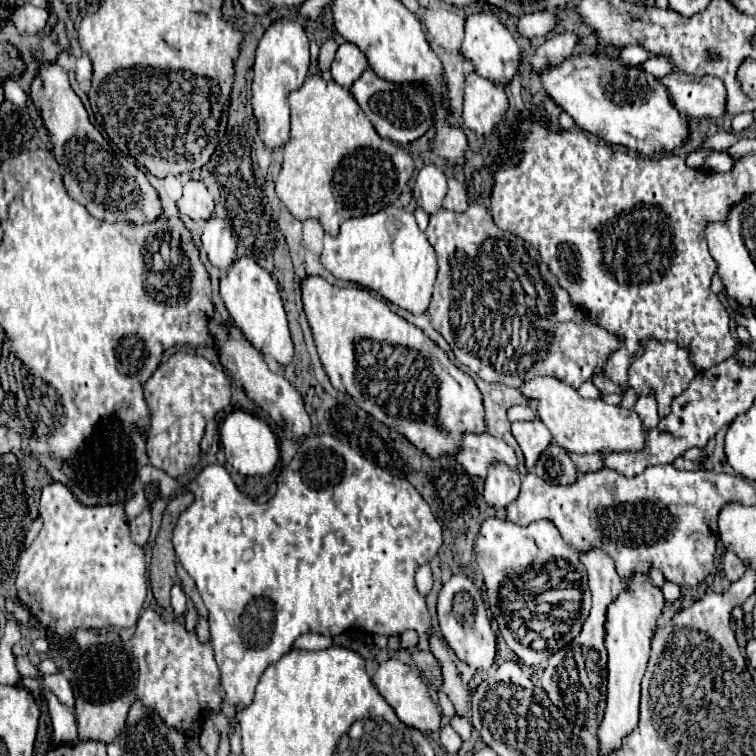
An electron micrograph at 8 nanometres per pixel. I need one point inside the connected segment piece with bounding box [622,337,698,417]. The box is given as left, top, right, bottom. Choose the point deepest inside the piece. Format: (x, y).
(664, 369)

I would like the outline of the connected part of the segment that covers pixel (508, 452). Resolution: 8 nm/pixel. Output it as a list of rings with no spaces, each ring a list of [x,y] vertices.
[[[464,433],[454,459],[476,477],[486,477],[486,469],[492,461],[504,461],[510,467],[516,467],[518,463],[514,451],[490,433]]]

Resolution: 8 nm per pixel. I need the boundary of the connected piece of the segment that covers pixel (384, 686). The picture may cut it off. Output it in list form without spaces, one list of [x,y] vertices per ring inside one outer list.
[[[390,657],[388,661],[380,663],[380,667],[378,667],[376,675],[374,675],[374,685],[376,685],[378,693],[386,699],[386,703],[394,709],[394,713],[398,715],[398,719],[404,725],[416,727],[424,735],[432,735],[432,733],[436,733],[440,729],[442,713],[440,713],[438,705],[432,701],[426,681],[410,665],[398,661],[396,657]]]

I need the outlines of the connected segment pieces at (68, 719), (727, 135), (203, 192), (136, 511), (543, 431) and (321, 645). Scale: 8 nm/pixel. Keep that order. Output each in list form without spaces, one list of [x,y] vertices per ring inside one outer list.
[[[42,691],[42,695],[48,701],[48,709],[50,709],[50,717],[52,717],[52,727],[54,727],[54,741],[58,745],[62,745],[62,743],[76,745],[78,743],[78,735],[76,735],[74,715],[70,713],[70,709],[64,703],[60,703],[54,693]]]
[[[720,131],[720,133],[716,133],[714,137],[710,137],[702,147],[714,147],[714,149],[722,151],[722,149],[734,145],[736,141],[738,141],[738,137],[736,137],[734,133],[730,133],[730,131]]]
[[[188,181],[184,185],[184,195],[178,201],[178,209],[194,221],[208,221],[214,215],[214,199],[204,183]]]
[[[137,491],[134,493],[134,497],[132,497],[132,499],[128,499],[128,501],[126,501],[126,517],[128,517],[128,519],[134,519],[136,515],[140,515],[140,513],[142,513],[142,509],[144,509],[146,505],[148,505],[148,503],[146,503],[144,491]]]
[[[540,419],[512,423],[512,435],[516,437],[516,441],[524,453],[526,469],[532,469],[536,465],[536,459],[552,441],[550,431],[546,429],[546,425]]]
[[[320,633],[300,635],[300,637],[294,641],[294,647],[298,647],[298,649],[310,649],[310,651],[328,649],[328,647],[332,647],[332,637],[326,637],[326,635],[320,635]]]

